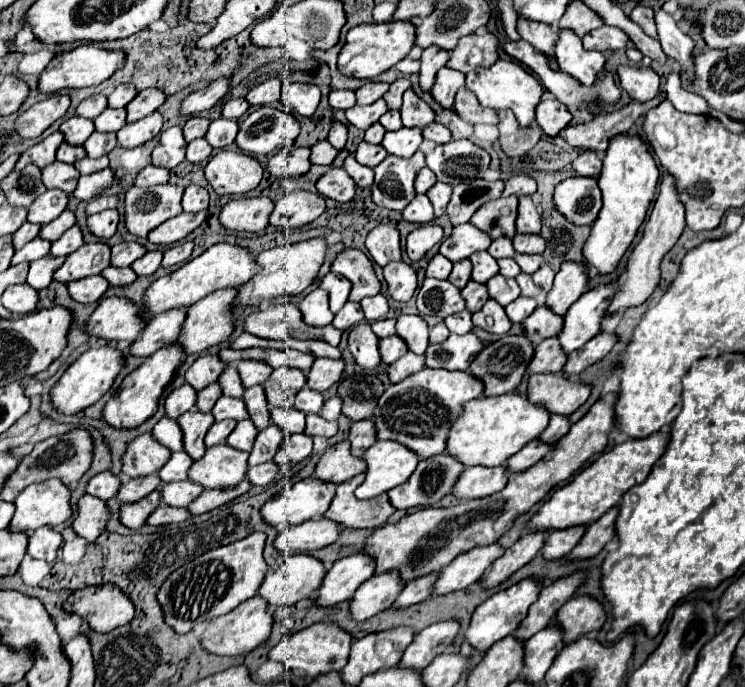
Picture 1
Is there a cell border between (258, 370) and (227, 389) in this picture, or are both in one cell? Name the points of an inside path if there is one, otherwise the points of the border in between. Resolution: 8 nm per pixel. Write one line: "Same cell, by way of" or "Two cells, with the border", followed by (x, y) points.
Two cells, with the border (237, 362), (237, 368), (241, 377), (241, 382), (245, 388)

